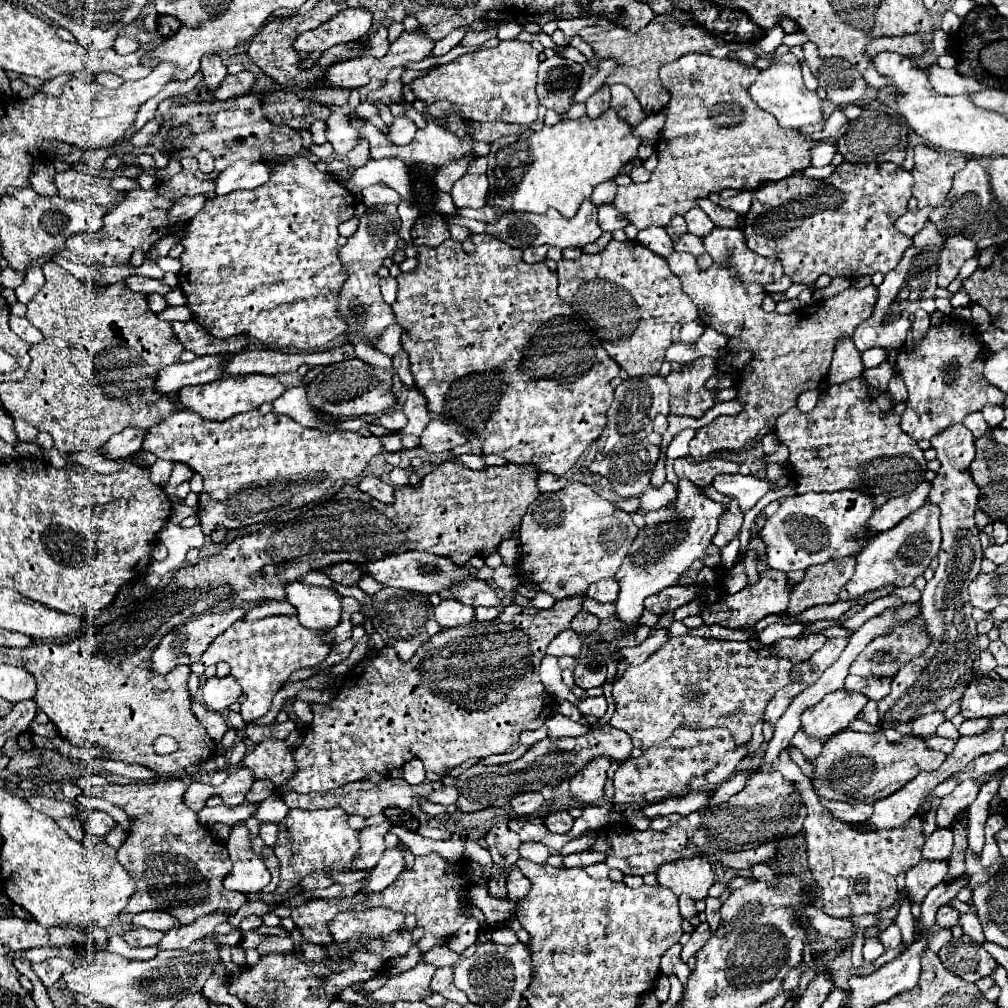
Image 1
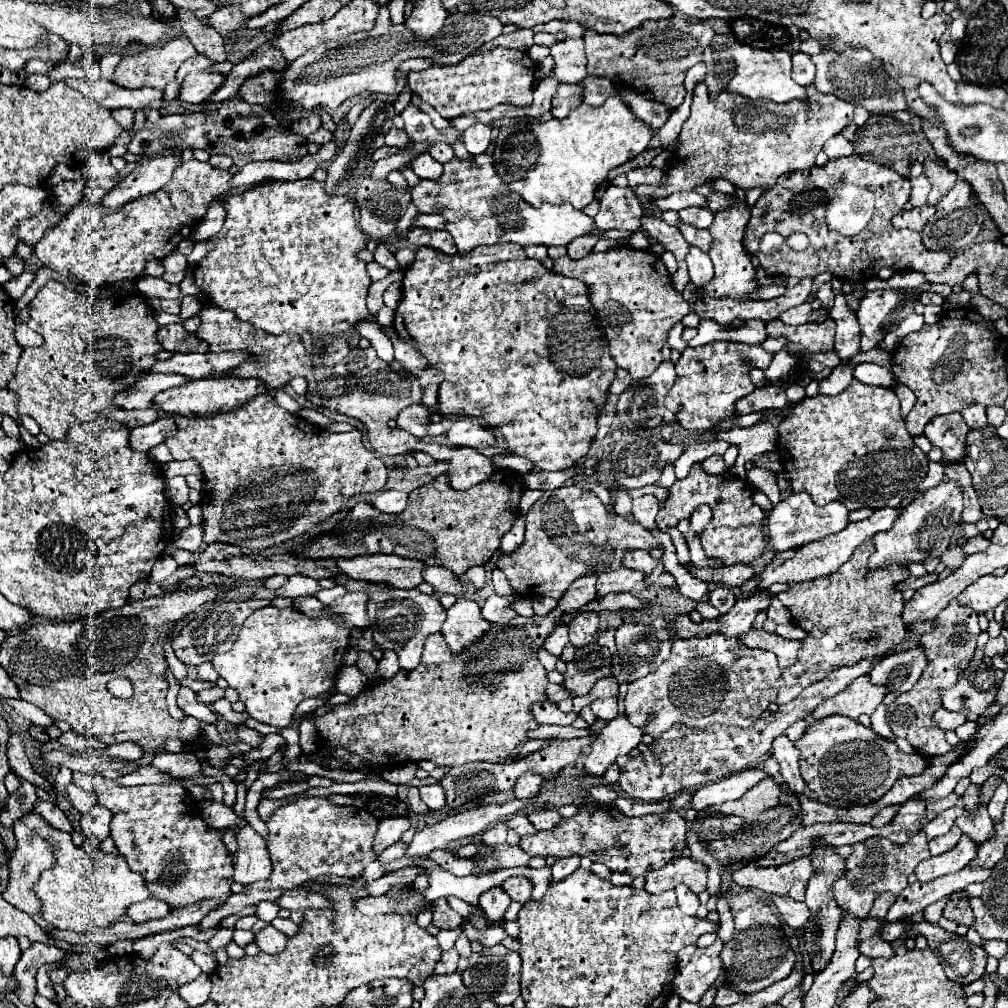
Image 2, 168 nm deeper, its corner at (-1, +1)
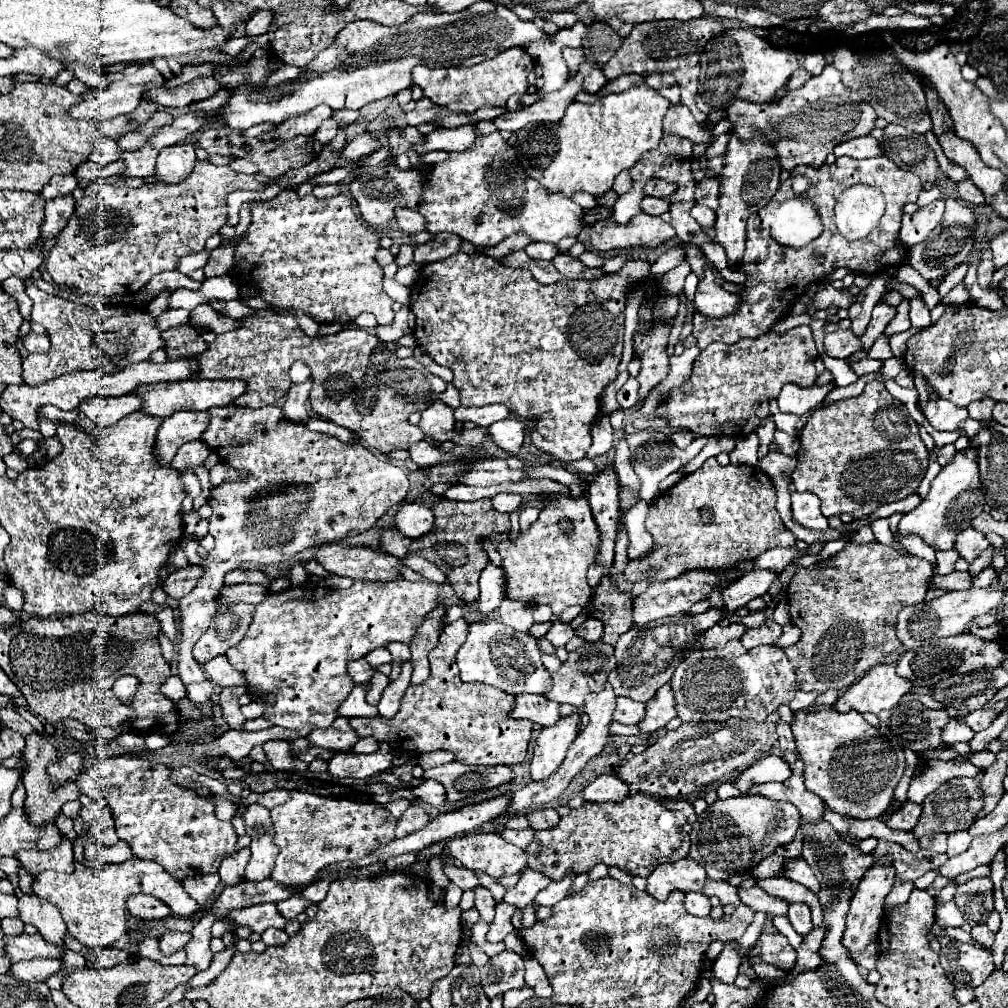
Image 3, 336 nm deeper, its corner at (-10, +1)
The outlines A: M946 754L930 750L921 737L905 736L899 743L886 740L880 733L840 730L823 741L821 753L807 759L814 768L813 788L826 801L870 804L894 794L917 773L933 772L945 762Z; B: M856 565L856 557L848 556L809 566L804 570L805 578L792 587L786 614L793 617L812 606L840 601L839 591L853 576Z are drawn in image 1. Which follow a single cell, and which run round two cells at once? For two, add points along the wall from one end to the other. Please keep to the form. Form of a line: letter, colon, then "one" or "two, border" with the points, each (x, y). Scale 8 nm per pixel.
A: one
B: one

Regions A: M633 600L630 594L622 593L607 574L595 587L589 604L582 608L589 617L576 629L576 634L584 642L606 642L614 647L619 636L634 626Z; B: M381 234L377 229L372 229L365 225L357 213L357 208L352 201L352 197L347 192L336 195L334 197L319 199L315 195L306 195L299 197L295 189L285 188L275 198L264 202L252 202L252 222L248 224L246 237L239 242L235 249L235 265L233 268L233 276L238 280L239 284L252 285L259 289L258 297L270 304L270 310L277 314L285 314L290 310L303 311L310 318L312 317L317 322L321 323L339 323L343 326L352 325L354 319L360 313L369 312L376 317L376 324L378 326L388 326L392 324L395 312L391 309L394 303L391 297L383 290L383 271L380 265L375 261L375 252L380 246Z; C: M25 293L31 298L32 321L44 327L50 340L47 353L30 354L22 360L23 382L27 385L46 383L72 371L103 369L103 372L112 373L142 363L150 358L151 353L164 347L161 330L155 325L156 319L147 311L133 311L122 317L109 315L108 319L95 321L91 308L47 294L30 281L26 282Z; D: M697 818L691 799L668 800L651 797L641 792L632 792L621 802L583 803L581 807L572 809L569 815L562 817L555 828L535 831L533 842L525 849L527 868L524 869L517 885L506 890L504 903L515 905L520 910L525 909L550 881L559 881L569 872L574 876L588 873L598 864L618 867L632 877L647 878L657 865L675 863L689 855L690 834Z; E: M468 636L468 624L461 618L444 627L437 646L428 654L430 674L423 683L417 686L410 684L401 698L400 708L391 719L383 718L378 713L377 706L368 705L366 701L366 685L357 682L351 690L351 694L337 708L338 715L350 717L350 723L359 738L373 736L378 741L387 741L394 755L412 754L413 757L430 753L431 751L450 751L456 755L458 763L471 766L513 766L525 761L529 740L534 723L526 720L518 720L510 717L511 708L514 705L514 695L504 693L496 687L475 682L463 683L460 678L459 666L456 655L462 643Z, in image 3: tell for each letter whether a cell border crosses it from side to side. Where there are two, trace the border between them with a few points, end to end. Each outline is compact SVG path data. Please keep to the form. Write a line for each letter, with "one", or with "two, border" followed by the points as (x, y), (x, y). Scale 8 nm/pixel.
A: two, border (589, 617), (595, 617), (603, 625), (600, 641)
B: one
C: one
D: two, border (527, 868), (538, 870), (551, 880)
E: two, border (378, 716), (353, 716), (350, 718)

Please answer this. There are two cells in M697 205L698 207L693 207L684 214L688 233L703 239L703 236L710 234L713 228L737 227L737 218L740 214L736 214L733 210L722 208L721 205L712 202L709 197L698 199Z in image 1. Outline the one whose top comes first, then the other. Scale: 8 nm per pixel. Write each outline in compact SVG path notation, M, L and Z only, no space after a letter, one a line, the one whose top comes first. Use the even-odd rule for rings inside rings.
M709 197L698 199L697 205L698 208L701 208L709 216L709 219L712 220L715 227L724 229L737 227L737 218L740 214L736 214L733 210L722 208L721 205L712 202Z
M693 207L691 210L688 210L686 214L684 214L684 220L687 225L688 233L698 238L703 239L703 236L710 234L710 231L716 228L712 220L709 219L709 216L698 207Z

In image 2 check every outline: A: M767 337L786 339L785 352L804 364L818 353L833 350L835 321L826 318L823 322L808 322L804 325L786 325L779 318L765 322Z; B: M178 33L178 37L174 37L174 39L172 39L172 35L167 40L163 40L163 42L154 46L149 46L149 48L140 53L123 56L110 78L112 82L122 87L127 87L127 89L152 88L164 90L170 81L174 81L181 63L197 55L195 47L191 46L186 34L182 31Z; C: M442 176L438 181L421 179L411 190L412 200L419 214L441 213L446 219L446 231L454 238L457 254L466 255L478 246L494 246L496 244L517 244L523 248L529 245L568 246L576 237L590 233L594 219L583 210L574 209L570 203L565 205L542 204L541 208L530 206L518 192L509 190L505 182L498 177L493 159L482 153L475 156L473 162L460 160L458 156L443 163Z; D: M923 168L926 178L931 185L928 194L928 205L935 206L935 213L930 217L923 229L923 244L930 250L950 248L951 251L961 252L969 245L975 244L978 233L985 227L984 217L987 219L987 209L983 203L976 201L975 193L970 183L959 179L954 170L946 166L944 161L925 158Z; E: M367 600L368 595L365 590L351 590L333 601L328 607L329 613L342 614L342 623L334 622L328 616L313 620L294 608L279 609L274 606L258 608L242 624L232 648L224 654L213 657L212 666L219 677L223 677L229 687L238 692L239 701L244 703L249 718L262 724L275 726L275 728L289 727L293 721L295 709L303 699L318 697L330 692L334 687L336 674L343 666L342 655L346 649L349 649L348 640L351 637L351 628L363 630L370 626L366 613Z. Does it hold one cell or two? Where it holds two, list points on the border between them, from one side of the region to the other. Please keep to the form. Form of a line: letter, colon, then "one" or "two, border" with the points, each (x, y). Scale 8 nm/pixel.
A: one
B: one
C: one
D: two, border (957, 178), (952, 187), (936, 205)
E: one

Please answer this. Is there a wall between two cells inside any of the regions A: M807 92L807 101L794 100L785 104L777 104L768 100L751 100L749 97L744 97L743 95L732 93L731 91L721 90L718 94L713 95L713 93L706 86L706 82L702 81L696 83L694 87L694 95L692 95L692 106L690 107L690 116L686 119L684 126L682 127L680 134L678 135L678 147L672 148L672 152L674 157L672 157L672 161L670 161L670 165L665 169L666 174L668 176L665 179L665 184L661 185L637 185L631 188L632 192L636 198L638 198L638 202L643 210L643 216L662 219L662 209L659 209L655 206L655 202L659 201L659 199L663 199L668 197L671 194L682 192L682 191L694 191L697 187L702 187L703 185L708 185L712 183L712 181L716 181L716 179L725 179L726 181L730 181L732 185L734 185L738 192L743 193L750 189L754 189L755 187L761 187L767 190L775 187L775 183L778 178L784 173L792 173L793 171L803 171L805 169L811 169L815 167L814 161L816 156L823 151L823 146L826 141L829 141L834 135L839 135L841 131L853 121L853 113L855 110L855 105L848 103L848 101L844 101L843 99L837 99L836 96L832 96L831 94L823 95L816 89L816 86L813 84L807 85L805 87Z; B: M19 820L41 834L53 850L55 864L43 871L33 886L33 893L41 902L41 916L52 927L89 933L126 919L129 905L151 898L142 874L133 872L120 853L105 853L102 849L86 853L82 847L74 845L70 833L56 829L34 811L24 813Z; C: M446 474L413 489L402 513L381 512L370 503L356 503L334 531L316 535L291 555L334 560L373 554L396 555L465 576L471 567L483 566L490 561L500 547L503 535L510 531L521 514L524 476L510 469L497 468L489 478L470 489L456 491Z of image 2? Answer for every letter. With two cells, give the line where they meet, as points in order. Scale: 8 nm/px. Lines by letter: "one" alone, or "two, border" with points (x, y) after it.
A: one
B: one
C: one

